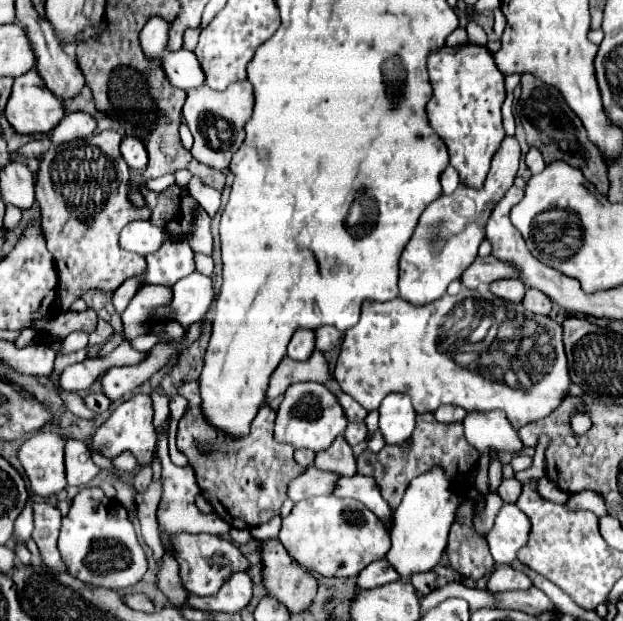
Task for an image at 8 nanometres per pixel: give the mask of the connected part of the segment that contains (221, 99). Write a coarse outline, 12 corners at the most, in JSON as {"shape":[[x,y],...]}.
{"shape":[[253,87],[187,91],[197,161],[225,171],[245,139]]}

